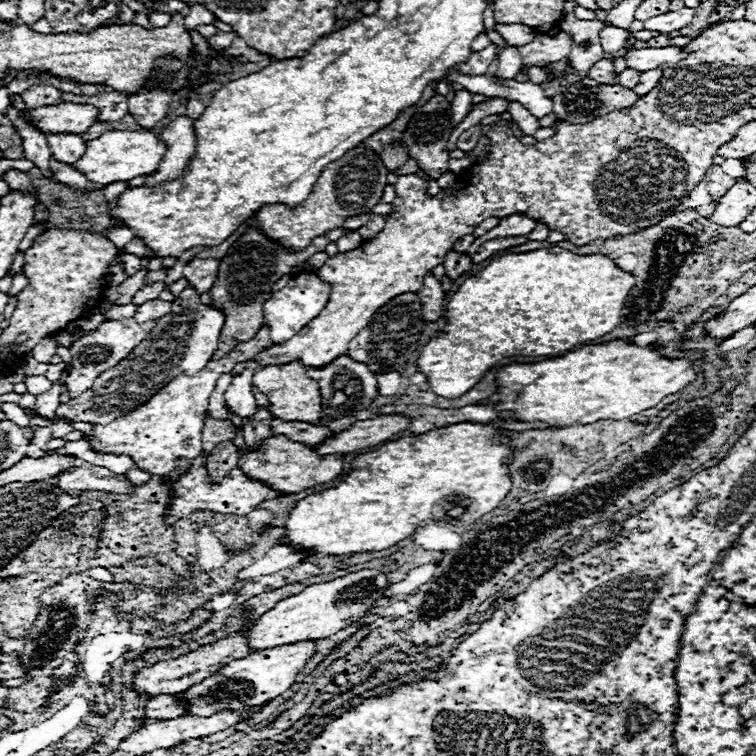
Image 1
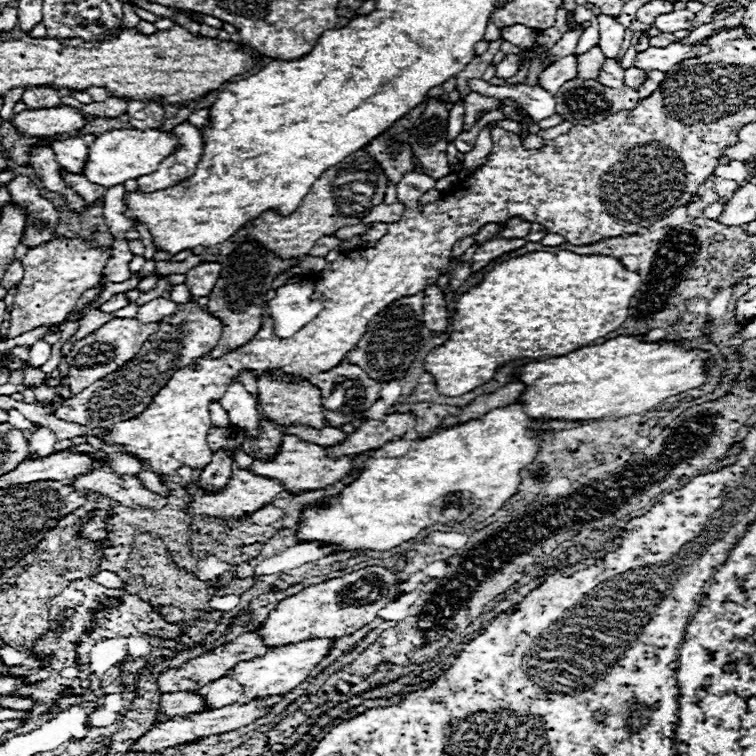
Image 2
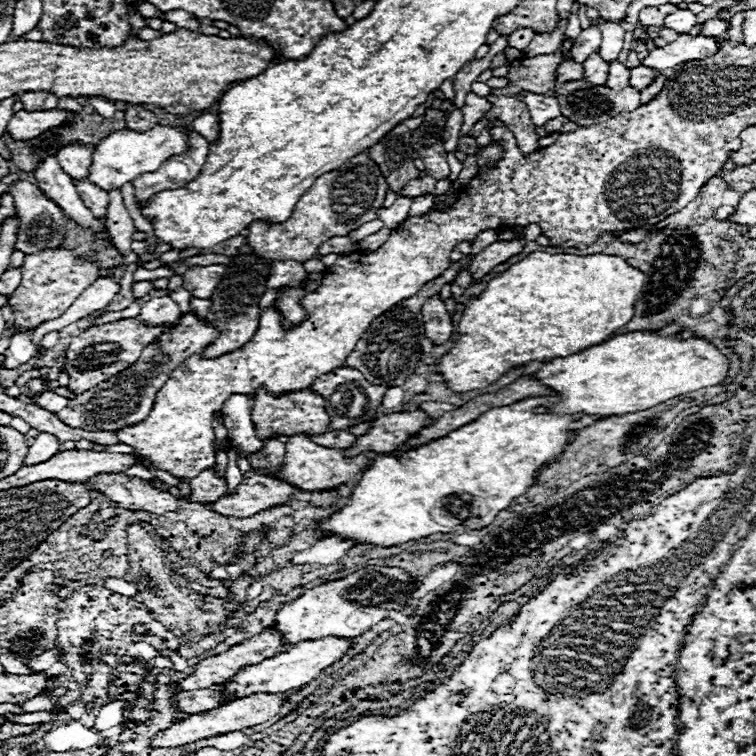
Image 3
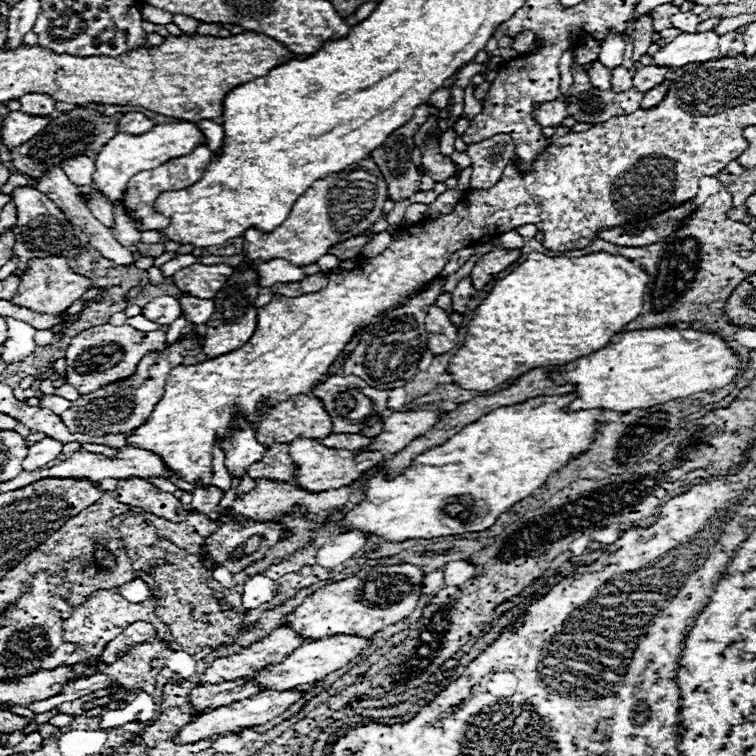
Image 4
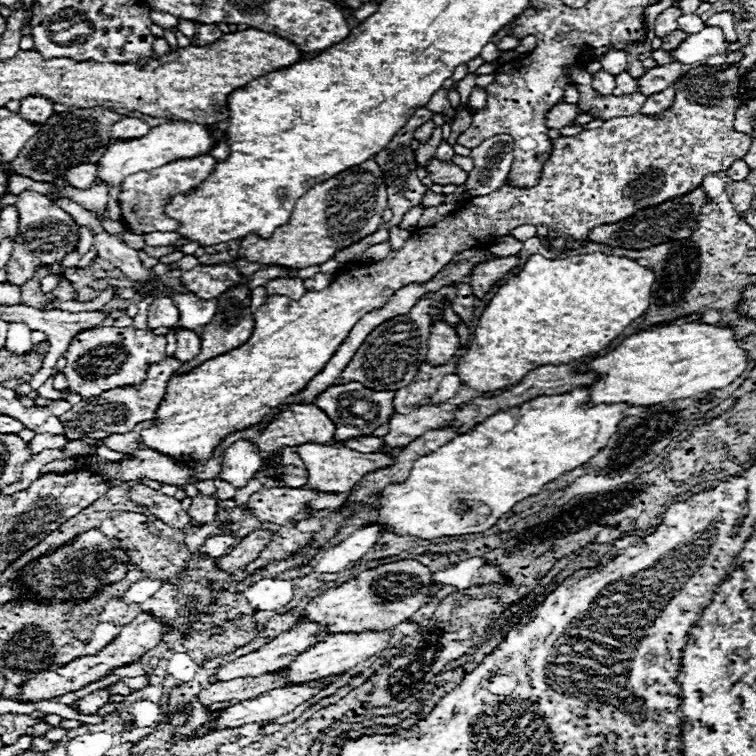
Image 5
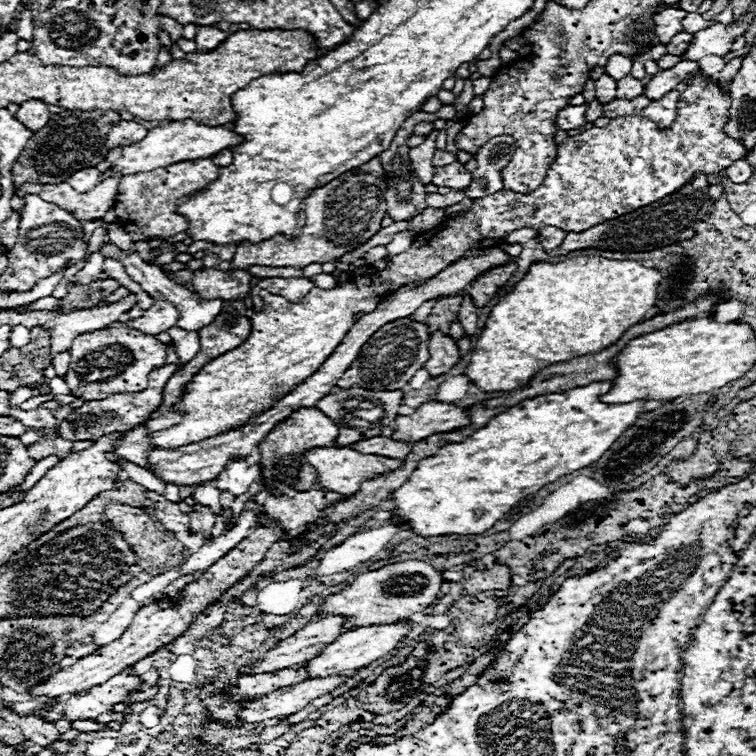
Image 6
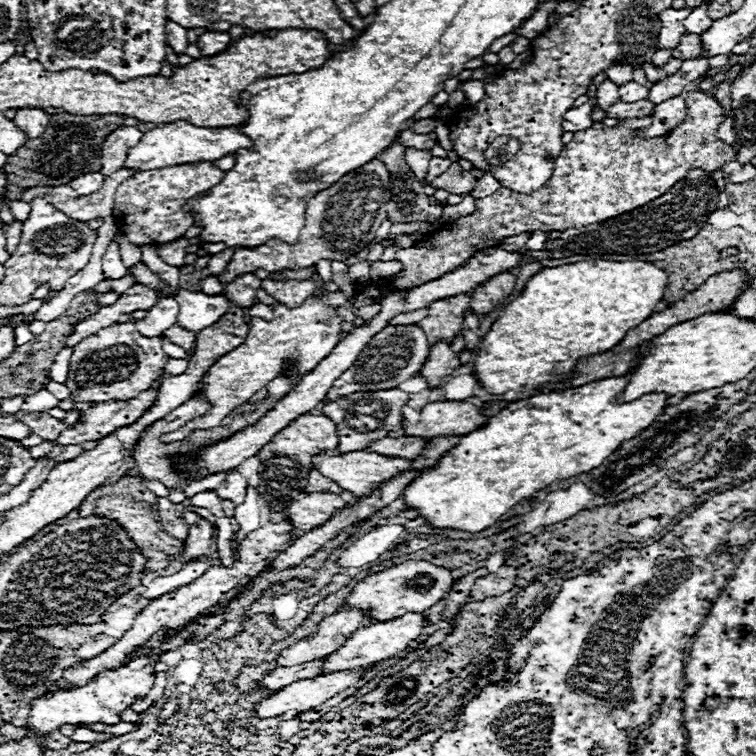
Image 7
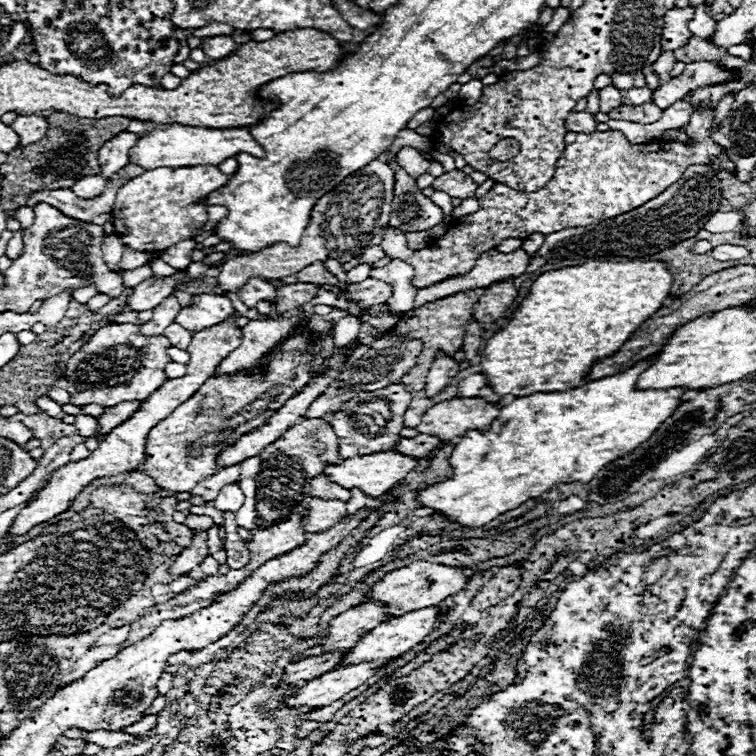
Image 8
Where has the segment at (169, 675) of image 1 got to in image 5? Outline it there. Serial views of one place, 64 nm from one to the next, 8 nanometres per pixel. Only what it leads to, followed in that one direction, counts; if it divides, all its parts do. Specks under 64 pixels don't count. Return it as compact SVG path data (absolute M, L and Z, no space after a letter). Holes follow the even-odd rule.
M304 622L304 624L298 624L286 632L280 632L276 638L272 638L270 642L266 642L262 648L246 654L246 656L240 656L238 660L234 662L224 662L218 666L216 670L216 680L232 680L236 676L260 676L264 672L276 672L280 668L286 668L300 652L304 652L306 648L310 648L312 644L320 642L320 640L326 640L326 632L318 632L316 634L316 624L312 622Z

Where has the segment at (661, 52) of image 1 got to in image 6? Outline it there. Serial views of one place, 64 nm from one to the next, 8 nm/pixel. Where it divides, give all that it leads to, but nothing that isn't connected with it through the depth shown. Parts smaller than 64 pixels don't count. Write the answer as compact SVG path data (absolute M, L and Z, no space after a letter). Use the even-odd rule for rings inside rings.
M752 16L742 18L740 24L712 24L700 32L694 34L688 50L682 54L682 60L700 60L708 54L716 54L716 56L724 56L726 52L732 50L732 42L736 36L742 36L746 32L746 26L752 22Z

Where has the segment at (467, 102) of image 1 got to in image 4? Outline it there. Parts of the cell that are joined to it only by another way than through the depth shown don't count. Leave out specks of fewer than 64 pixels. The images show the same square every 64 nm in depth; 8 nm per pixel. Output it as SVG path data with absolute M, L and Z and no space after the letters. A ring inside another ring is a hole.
M452 126L452 128L448 128L448 130L442 134L442 138L440 138L440 150L442 150L444 156L450 156L450 154L454 152L454 142L456 142L456 130L454 130L454 126Z

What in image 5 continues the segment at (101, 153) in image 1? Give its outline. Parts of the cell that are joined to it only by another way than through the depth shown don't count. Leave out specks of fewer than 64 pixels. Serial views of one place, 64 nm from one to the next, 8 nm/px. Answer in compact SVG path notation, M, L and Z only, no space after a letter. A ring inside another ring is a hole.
M170 122L154 126L146 136L132 138L132 140L112 140L108 144L108 152L98 160L98 182L108 184L108 214L118 220L120 208L118 208L118 196L120 196L120 184L126 176L136 174L140 170L154 170L168 162L180 160L180 158L194 158L198 154L210 152L210 148L216 144L216 136L220 138L224 132L218 130L218 134L212 134L206 126L200 126L196 122Z

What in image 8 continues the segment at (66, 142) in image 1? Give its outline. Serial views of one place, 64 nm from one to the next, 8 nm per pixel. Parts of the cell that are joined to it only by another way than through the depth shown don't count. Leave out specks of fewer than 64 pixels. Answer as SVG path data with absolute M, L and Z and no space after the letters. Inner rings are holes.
M84 176L84 180L78 180L72 186L72 192L80 198L94 198L98 196L106 186L106 180L102 176Z

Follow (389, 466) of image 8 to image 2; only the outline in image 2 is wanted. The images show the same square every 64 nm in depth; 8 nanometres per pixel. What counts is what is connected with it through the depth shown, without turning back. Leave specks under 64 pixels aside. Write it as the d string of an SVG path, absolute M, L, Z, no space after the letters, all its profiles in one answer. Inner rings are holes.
M282 436L282 444L280 444L280 452L270 458L270 460L252 460L252 464L248 466L248 470L256 476L264 476L264 478L272 478L278 480L288 492L292 494L300 494L306 490L318 490L318 488L326 488L338 480L342 480L344 476L348 476L352 472L352 462L348 456L340 456L340 458L332 458L326 454L326 450L318 444L310 444L310 442L302 442L296 436Z

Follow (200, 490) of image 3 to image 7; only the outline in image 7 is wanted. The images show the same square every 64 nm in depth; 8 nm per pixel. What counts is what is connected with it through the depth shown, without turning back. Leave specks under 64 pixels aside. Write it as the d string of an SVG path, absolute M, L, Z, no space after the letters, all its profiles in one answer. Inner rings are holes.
M200 518L198 524L190 526L190 534L186 540L186 550L184 550L184 558L192 560L192 558L200 558L206 556L212 548L212 522L206 518Z

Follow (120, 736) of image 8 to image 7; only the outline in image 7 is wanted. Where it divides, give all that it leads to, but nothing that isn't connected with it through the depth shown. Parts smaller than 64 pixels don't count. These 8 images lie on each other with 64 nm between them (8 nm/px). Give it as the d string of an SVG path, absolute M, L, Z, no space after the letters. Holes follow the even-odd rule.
M76 728L74 734L70 736L70 740L72 742L96 742L96 740L106 740L108 736L112 736L112 734L98 734L98 732L92 732L86 728Z

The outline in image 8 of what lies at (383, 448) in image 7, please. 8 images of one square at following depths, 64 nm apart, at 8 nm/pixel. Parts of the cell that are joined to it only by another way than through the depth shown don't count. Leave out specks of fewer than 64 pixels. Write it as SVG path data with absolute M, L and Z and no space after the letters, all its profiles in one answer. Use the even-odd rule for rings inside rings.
M418 434L414 438L400 438L396 444L394 444L394 450L396 452L402 452L402 454L408 454L412 458L424 458L428 456L430 450L434 450L436 446L440 444L440 440L436 436L428 436L428 434Z

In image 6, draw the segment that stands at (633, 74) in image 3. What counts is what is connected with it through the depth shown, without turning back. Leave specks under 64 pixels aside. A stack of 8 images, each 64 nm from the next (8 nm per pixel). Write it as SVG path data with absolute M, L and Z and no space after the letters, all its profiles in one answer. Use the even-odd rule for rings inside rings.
M678 62L674 68L668 70L660 70L658 74L650 76L648 82L644 84L644 96L648 96L650 100L660 100L660 96L664 96L666 92L674 90L678 84L684 82L684 78L692 72L698 70L696 62Z

